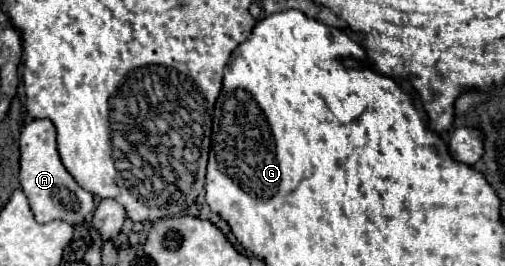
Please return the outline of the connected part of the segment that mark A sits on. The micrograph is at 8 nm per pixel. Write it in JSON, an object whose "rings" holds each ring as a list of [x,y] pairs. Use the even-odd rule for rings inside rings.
{"rings":[[[48,118],[32,120],[20,134],[20,184],[38,222],[60,218],[76,226],[94,210],[94,196],[80,188],[72,174],[64,168],[56,148],[56,128]]]}

